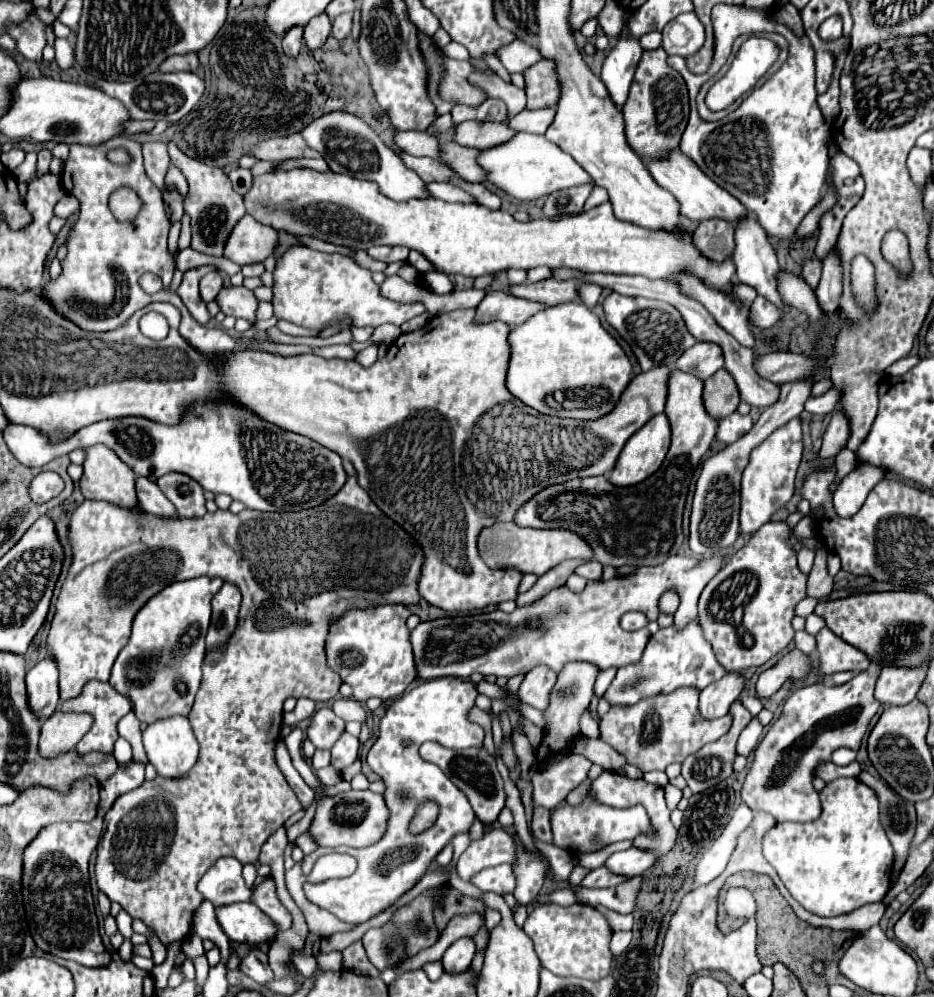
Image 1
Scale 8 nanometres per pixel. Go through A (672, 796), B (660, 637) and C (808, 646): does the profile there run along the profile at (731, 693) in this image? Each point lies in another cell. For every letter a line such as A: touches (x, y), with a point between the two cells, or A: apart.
A: apart
B: touches (713, 680)
C: apart

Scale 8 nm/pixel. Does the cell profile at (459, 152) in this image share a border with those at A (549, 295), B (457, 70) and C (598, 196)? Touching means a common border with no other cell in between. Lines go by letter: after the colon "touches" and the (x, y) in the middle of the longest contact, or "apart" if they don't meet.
A: apart
B: apart
C: apart

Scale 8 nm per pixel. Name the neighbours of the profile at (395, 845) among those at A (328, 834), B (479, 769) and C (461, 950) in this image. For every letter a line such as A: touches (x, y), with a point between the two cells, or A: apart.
A: touches (371, 844)
B: touches (444, 772)
C: apart

